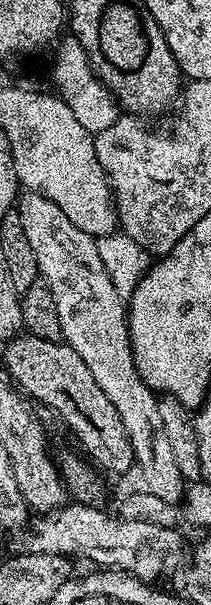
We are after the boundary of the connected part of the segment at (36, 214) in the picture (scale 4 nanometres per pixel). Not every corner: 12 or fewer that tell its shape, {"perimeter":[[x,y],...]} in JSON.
{"perimeter":[[23,193],[16,211],[62,340],[116,406],[133,487],[188,484],[134,365],[128,304],[97,239]]}

